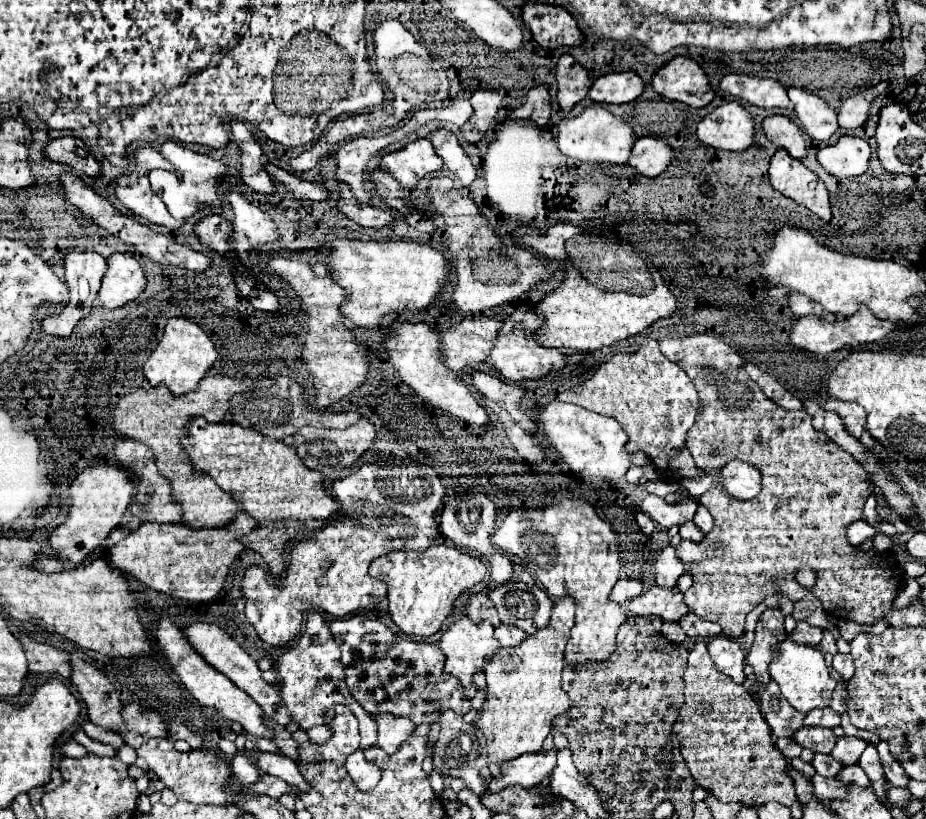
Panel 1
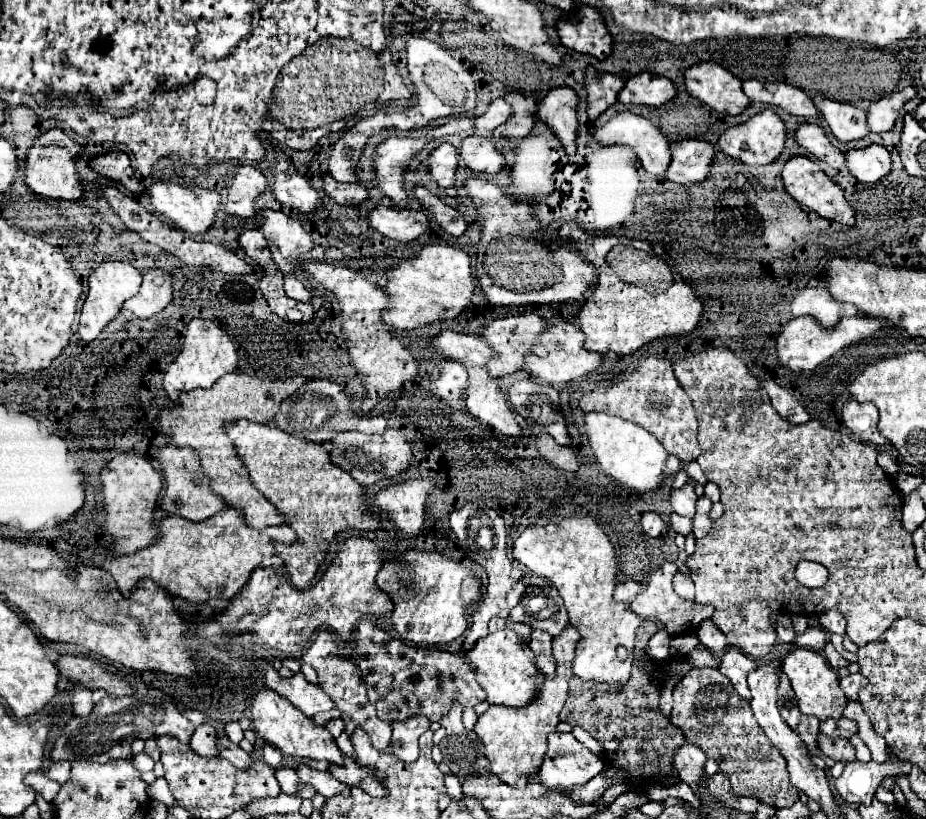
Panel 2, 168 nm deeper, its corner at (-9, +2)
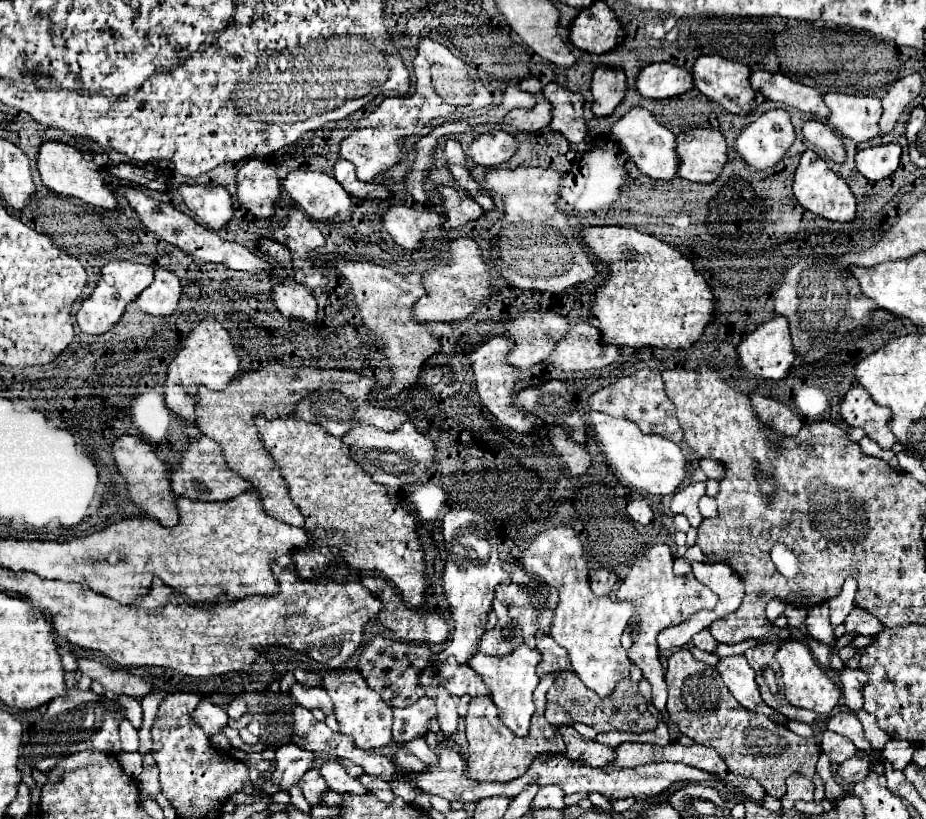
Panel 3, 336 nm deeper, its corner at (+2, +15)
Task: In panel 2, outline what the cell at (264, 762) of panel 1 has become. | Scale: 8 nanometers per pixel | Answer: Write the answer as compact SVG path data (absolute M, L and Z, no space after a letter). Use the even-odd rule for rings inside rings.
M299 766L297 774L299 774L301 782L315 786L317 792L325 798L331 798L337 794L347 794L347 796L351 794L351 788L347 784L339 782L337 778L333 778L333 774L329 774L329 772L319 772L319 770L313 770L309 766Z

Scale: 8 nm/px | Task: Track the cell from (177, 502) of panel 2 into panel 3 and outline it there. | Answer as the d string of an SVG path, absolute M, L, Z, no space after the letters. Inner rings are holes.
M198 437L194 441L188 441L180 449L180 461L170 469L170 485L172 493L176 497L188 497L194 501L226 501L232 497L238 497L240 493L248 491L250 485L242 477L234 475L222 457L220 447L210 437Z

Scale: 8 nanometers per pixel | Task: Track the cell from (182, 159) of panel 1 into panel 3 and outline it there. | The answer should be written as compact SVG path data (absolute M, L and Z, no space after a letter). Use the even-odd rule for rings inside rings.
M250 159L238 169L236 199L252 215L272 217L278 193L280 193L280 179L268 163L260 159Z

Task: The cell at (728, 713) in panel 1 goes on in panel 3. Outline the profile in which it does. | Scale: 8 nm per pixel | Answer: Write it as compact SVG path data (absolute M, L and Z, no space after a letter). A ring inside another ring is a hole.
M680 649L674 655L670 655L670 659L668 659L666 683L668 683L668 707L666 709L668 709L670 721L678 725L682 735L692 737L700 745L714 747L718 751L718 755L724 759L724 763L728 765L730 773L756 779L766 789L766 793L776 797L776 799L784 797L784 793L786 793L786 779L792 773L800 773L800 775L804 775L808 779L814 779L814 775L816 775L816 761L818 761L818 755L820 755L818 743L814 739L802 739L796 733L788 731L788 729L780 729L780 725L772 723L762 713L754 713L754 711L744 709L730 695L730 691L724 685L720 673L716 673L716 667L708 667L708 665L696 661L688 649Z

